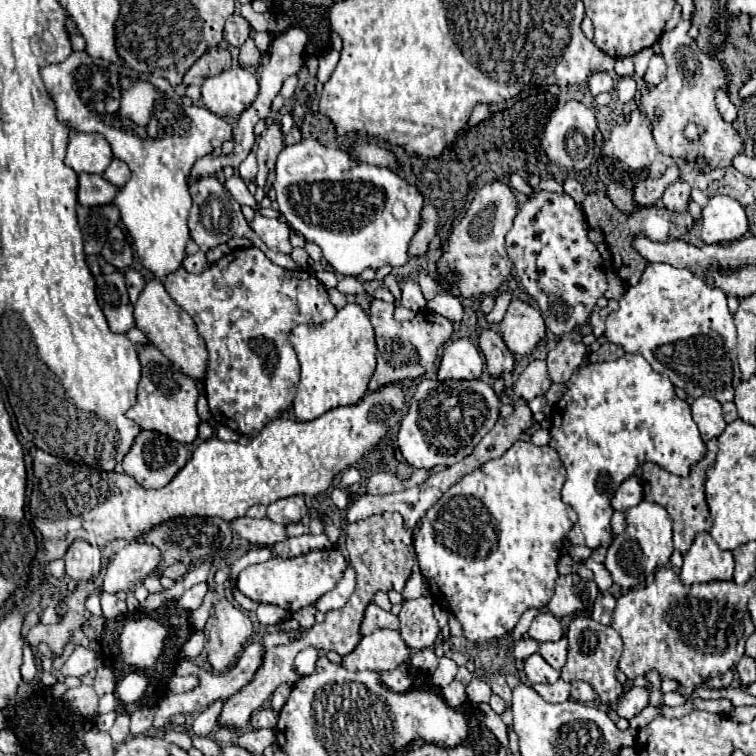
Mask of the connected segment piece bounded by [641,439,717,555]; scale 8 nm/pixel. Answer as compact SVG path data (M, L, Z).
M711 439L711 441L707 441L705 459L701 459L701 463L697 463L697 467L693 467L693 475L687 475L685 479L681 479L679 475L669 475L669 471L665 471L663 467L657 467L657 463L643 463L641 483L643 483L645 499L663 505L669 511L669 515L673 517L675 551L679 551L681 555L685 555L689 551L689 547L693 545L693 539L699 533L709 531L713 525L711 515L709 515L709 507L705 503L703 477L705 477L705 469L715 463L715 455L717 455L717 439Z

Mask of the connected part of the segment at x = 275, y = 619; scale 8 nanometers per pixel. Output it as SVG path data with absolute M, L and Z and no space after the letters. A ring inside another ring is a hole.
M261 603L255 613L257 613L257 619L259 619L259 623L263 627L275 627L281 621L287 619L287 611L285 609L281 609L277 605L267 605L267 603Z

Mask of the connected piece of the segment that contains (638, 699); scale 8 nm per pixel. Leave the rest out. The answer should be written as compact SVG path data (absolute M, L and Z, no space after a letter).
M631 687L621 699L619 699L619 707L617 707L617 715L631 719L635 717L641 709L645 709L649 705L649 695L651 691L647 687Z

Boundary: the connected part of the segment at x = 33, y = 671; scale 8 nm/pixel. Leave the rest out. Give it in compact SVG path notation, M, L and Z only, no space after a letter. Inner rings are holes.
M25 645L23 647L23 663L21 663L21 675L25 683L33 683L37 677L37 659L33 657L31 649Z

